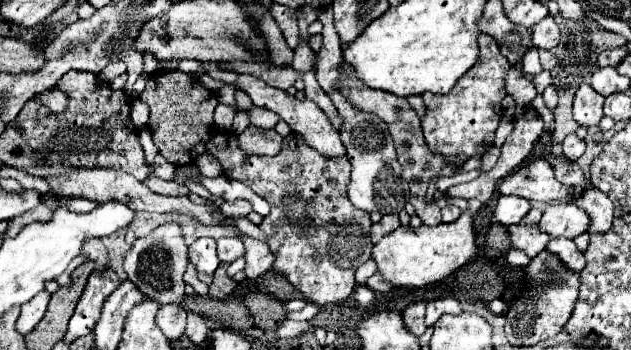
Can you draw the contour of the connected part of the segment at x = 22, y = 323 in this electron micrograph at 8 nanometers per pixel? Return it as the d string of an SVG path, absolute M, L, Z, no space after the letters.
M40 292L38 296L34 296L34 300L22 304L20 318L16 320L16 330L18 330L20 334L32 332L34 326L42 320L48 302L50 302L50 294L48 294L48 292Z

